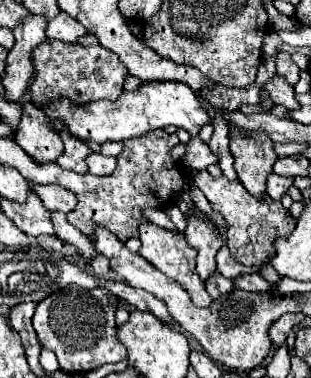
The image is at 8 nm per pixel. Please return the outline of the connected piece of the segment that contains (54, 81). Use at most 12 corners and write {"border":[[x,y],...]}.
{"border":[[99,44],[33,52],[37,106],[117,100],[127,68]]}

